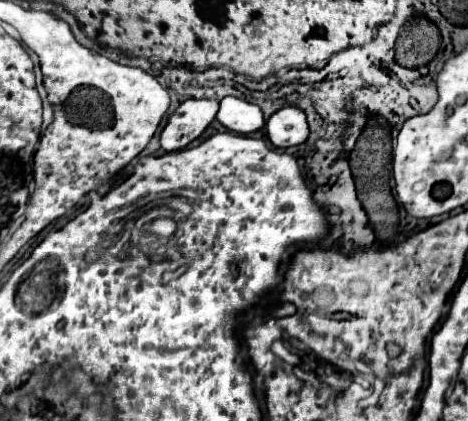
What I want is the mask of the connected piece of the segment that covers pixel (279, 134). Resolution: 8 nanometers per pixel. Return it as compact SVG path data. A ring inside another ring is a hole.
M285 105L267 119L267 135L275 147L301 145L309 137L309 125L303 109Z

